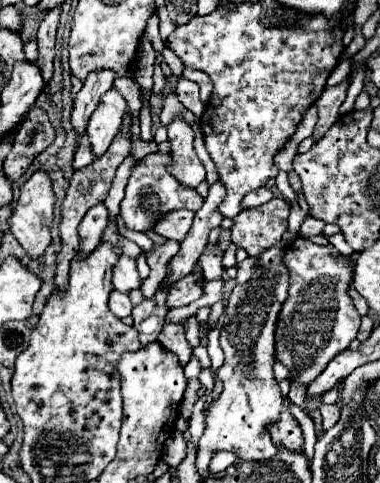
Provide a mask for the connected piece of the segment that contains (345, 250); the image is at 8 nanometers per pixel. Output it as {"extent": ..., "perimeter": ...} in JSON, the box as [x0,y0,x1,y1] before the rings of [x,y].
{"extent":[326,231,354,257],"perimeter":[[[341,231],[326,238],[345,257],[350,256],[354,252],[346,243]]]}

